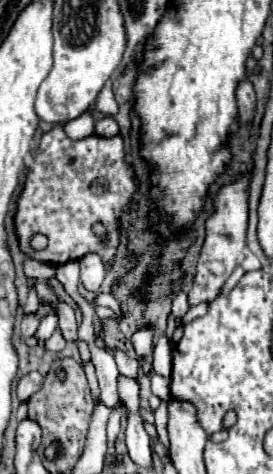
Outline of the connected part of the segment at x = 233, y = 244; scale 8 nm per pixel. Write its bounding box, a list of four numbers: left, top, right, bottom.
[188,177,248,307]

